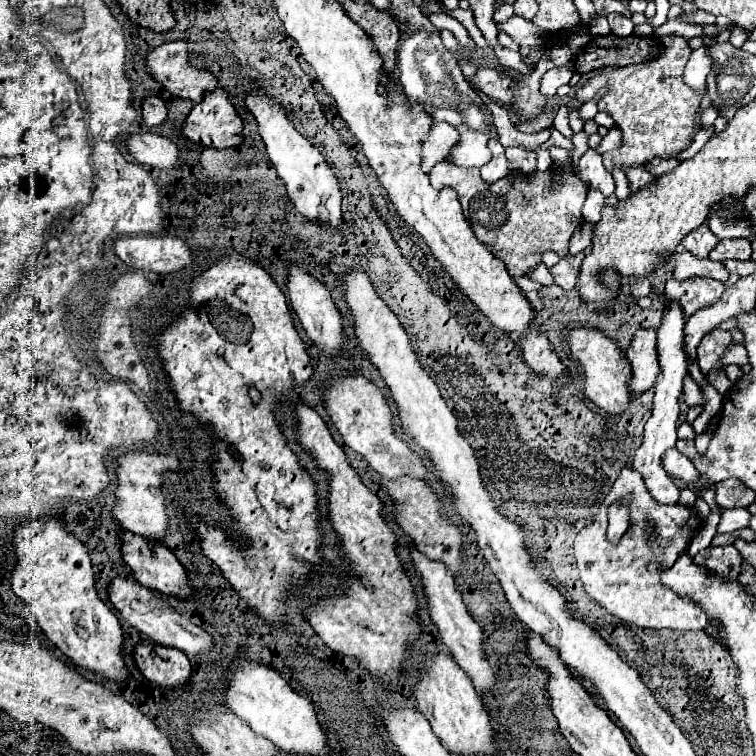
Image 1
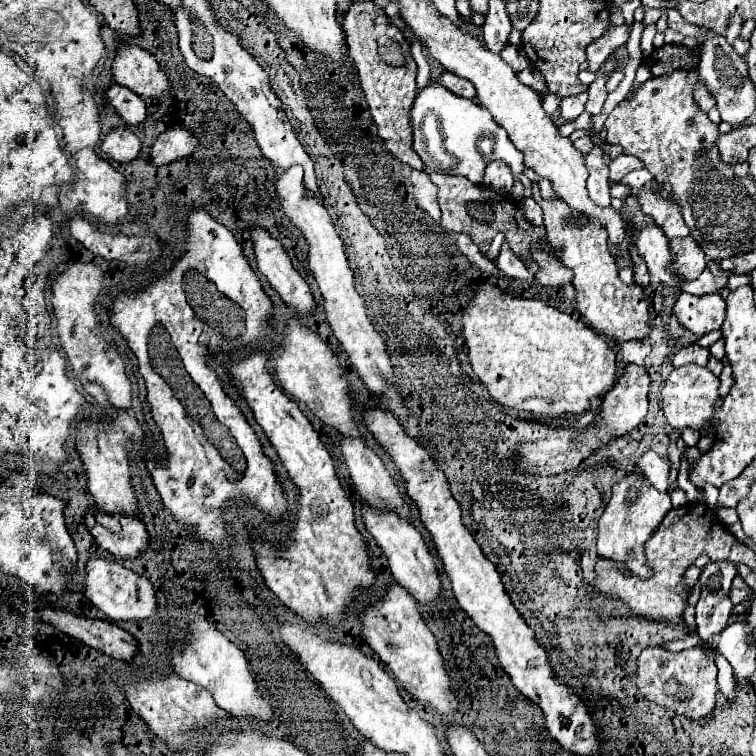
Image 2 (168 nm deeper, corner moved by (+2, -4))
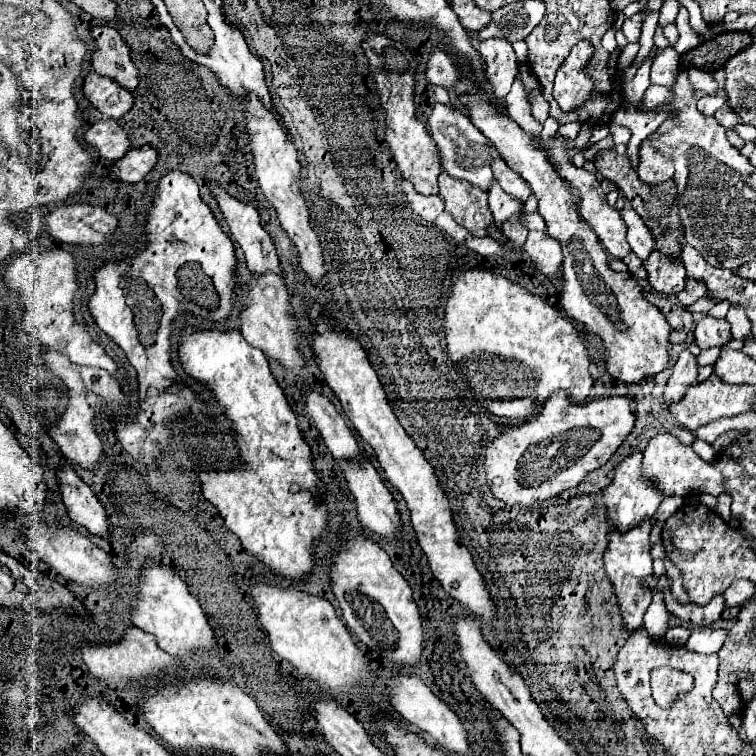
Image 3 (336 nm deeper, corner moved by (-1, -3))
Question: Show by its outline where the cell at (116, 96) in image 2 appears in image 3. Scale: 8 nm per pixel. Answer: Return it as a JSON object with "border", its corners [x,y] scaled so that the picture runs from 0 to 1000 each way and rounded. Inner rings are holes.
{"border":[[[118,95],[112,101],[110,124],[134,151],[152,159],[176,140],[176,127],[171,119],[160,116],[155,108],[147,108],[147,103],[136,103],[126,95]]]}

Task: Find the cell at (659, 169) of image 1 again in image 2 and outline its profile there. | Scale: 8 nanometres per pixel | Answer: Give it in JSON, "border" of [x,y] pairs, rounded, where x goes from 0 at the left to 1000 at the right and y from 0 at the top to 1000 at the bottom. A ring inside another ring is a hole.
{"border":[[[820,205],[815,210],[807,213],[807,239],[820,239],[828,229],[839,226],[839,224],[849,224],[852,216],[841,208],[831,208],[831,205]]]}

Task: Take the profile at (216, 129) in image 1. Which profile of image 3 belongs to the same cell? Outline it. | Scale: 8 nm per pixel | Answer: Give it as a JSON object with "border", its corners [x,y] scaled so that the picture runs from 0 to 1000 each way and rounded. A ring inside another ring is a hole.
{"border":[[[187,193],[187,196],[173,196],[160,212],[155,212],[147,222],[147,235],[152,241],[171,241],[179,243],[184,241],[205,217],[208,204],[200,193]]]}

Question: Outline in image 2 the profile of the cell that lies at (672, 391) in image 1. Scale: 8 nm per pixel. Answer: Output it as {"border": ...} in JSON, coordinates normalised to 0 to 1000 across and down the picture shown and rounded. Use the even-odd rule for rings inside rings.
{"border":[[[844,623],[828,626],[810,644],[810,660],[804,663],[799,679],[791,689],[791,731],[802,739],[828,745],[828,753],[847,763],[860,763],[862,753],[854,747],[852,716],[868,702],[876,684],[886,673],[889,673],[889,663],[886,663],[884,652],[873,652],[870,647],[865,647],[857,639],[857,634]],[[831,652],[841,652],[841,660],[831,663]]]}

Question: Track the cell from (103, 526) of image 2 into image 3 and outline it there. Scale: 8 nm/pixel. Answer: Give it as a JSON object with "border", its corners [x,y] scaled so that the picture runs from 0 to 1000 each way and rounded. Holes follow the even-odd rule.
{"border":[[[83,616],[75,622],[75,640],[94,690],[99,690],[102,696],[112,696],[126,709],[142,712],[142,677],[126,659],[123,648],[99,627],[94,616]]]}

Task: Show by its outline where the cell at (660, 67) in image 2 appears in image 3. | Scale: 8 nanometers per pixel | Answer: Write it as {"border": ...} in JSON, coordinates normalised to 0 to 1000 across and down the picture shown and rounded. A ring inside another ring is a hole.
{"border":[[[991,42],[951,45],[943,53],[935,53],[935,56],[925,58],[922,63],[906,69],[903,79],[901,79],[901,93],[911,93],[917,87],[917,90],[927,90],[933,95],[946,95],[946,93],[956,90],[956,85],[967,74],[985,66],[993,56],[996,56],[996,50]]]}

